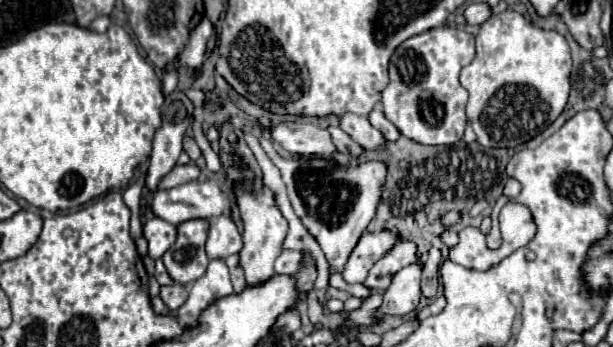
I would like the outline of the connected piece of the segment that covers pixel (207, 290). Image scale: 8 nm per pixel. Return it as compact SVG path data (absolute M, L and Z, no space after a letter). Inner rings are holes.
M214 259L210 261L206 273L190 285L186 303L180 309L170 311L168 315L176 319L182 327L196 327L198 315L216 299L222 299L230 293L232 293L232 283L230 283L228 267L222 259Z

